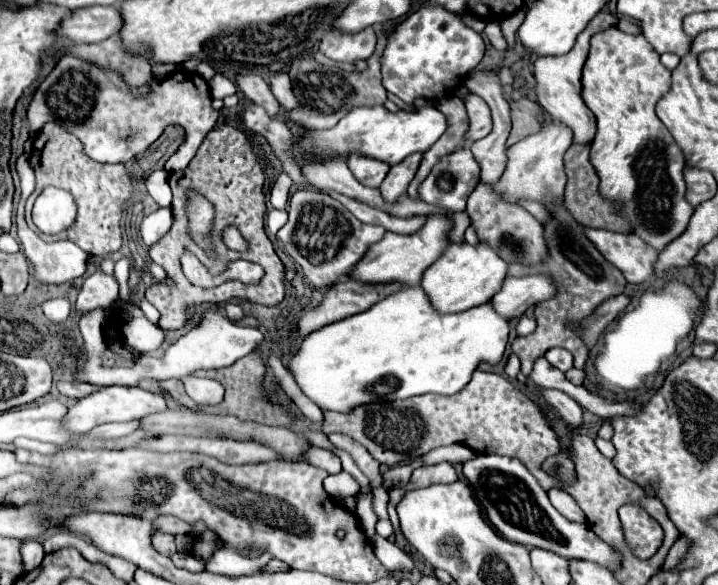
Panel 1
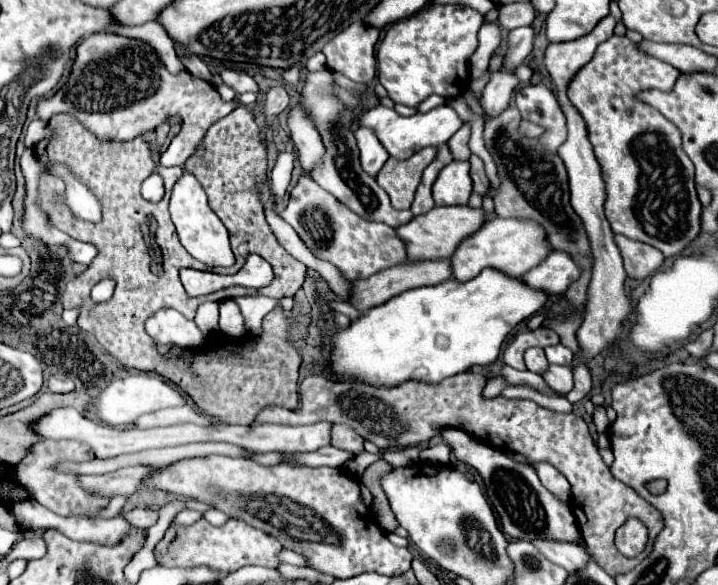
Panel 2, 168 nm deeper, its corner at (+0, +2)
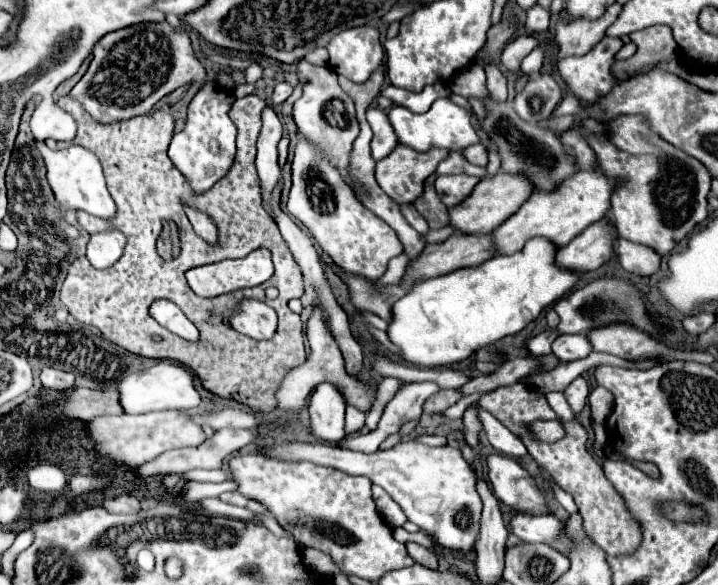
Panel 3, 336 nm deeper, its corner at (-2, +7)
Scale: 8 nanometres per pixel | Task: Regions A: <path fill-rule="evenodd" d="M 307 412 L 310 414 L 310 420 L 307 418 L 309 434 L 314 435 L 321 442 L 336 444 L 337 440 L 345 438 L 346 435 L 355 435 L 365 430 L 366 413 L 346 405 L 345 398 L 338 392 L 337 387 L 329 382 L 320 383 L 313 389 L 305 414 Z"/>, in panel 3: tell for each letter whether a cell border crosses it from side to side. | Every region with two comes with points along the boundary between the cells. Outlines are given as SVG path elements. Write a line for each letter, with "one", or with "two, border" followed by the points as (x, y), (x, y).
A: two, border (347, 405), (344, 408), (344, 431), (347, 434)

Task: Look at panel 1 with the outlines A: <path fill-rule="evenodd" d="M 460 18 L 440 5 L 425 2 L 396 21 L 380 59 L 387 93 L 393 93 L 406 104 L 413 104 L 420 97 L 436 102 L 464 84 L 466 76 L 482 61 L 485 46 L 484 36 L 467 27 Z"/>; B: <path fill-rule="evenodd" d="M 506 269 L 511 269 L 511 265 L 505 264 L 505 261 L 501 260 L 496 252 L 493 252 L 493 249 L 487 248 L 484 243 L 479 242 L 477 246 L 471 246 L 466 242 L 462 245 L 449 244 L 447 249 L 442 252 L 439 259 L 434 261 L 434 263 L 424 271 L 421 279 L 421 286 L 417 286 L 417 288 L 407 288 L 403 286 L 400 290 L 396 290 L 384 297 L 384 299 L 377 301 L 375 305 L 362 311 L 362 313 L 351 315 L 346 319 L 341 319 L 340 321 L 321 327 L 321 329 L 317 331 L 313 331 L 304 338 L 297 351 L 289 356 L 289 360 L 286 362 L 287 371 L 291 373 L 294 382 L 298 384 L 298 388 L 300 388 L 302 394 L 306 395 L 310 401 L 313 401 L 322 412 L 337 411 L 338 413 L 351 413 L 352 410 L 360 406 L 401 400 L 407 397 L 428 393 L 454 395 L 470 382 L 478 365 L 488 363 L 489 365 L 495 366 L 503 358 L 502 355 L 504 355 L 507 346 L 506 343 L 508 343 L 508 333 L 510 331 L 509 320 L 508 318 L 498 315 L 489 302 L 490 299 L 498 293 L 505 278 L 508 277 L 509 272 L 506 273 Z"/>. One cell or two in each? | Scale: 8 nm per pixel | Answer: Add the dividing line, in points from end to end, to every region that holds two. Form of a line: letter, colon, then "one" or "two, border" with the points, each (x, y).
A: one
B: two, border (421, 286), (428, 303), (437, 312), (458, 312), (484, 301), (488, 302)

